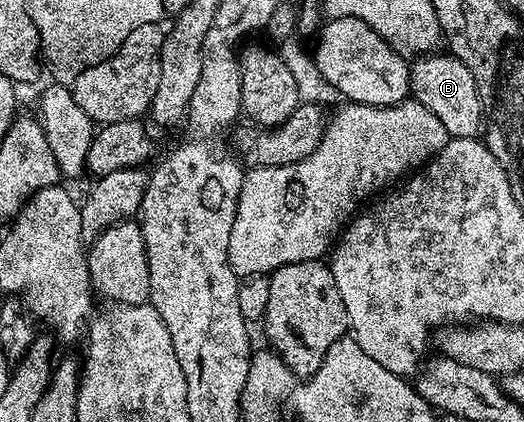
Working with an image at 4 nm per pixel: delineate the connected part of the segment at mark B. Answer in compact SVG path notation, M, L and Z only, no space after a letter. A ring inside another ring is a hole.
M425 54L415 57L410 64L410 89L414 100L430 110L445 126L449 137L481 135L486 123L484 107L478 94L478 82L474 82L474 74L451 54Z

